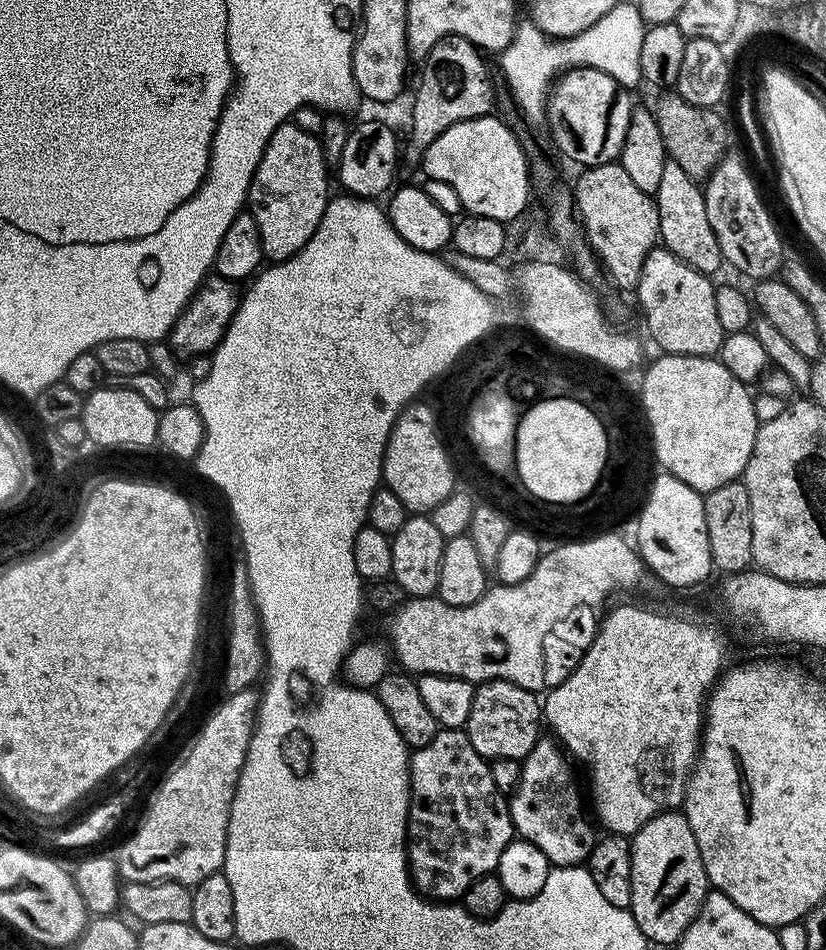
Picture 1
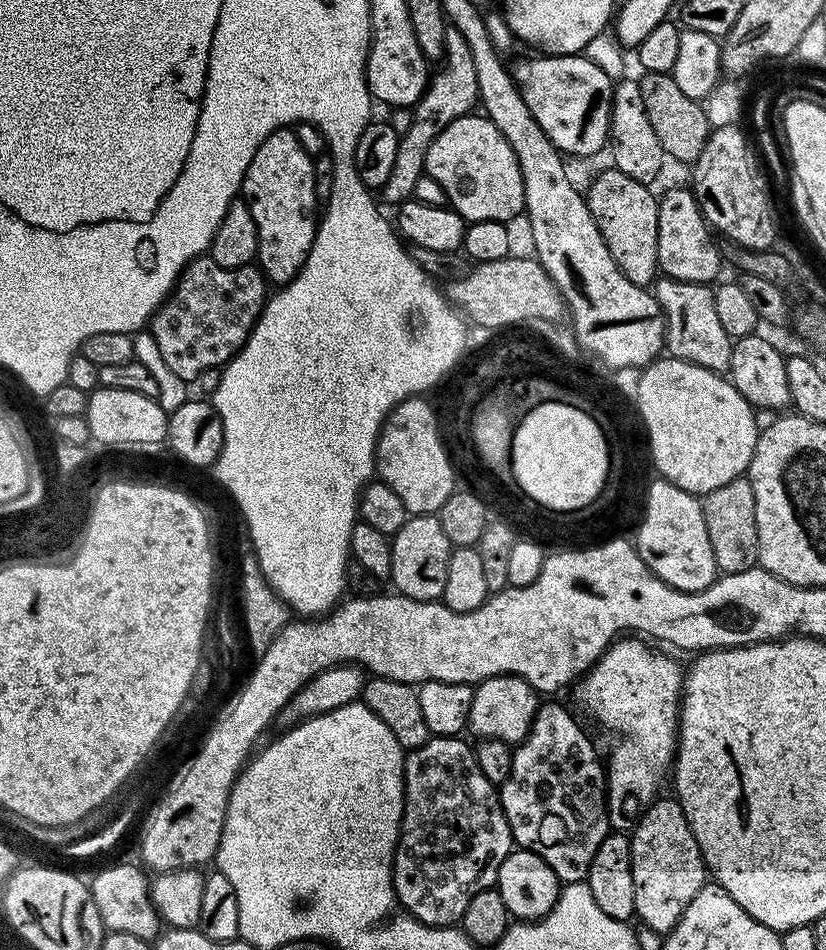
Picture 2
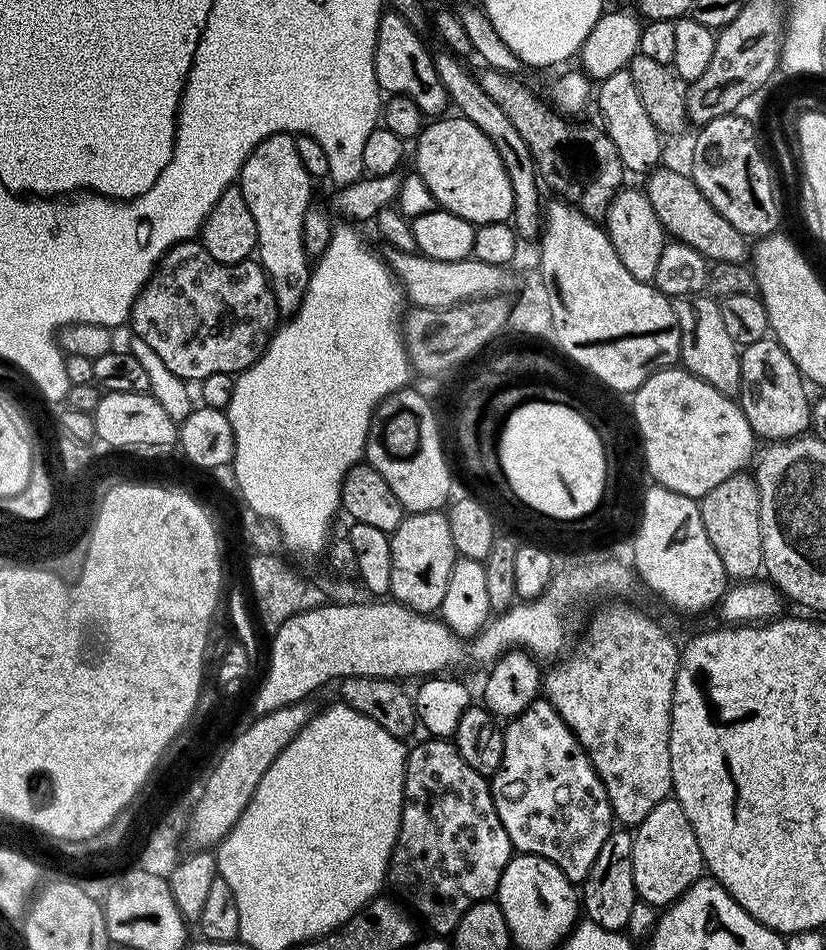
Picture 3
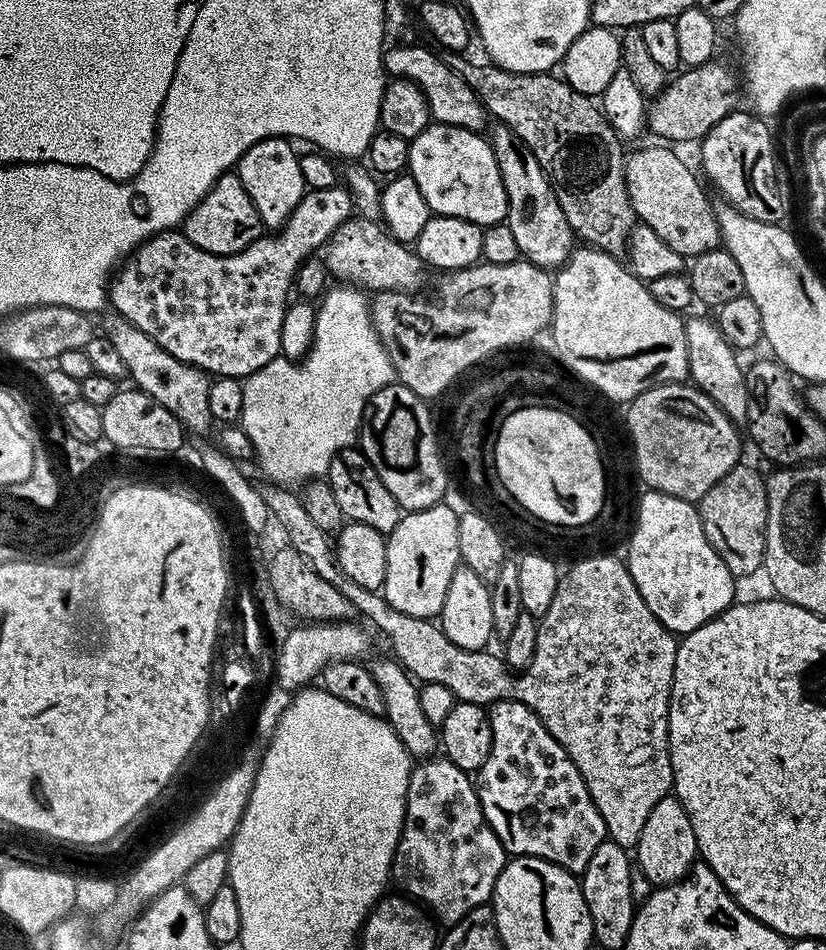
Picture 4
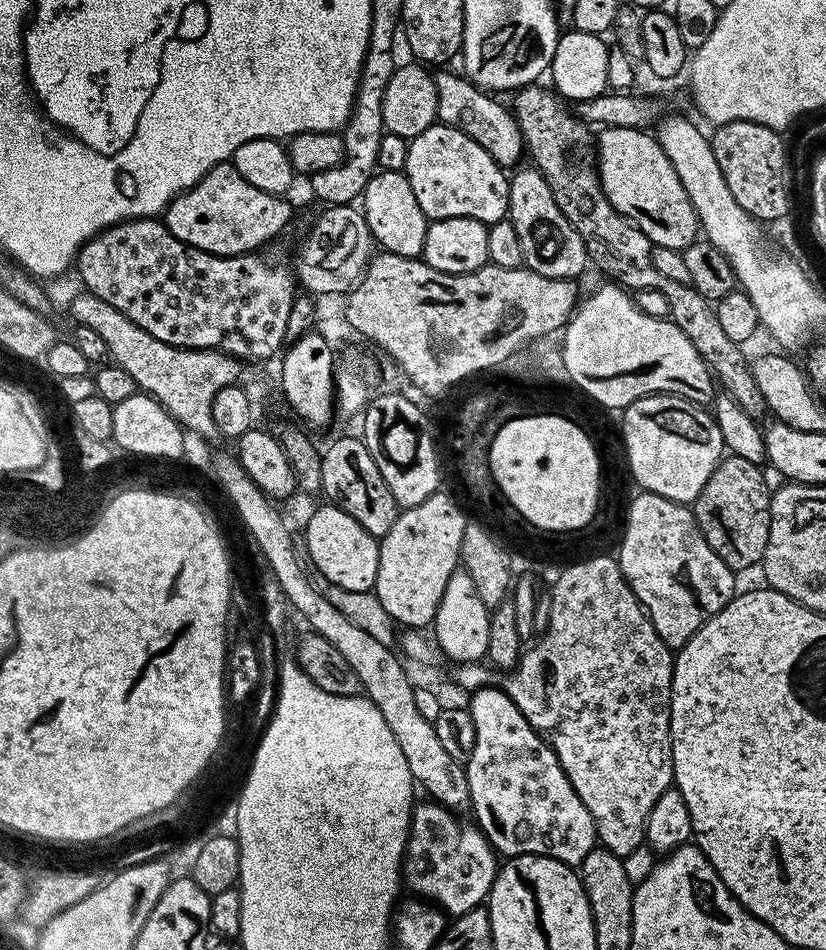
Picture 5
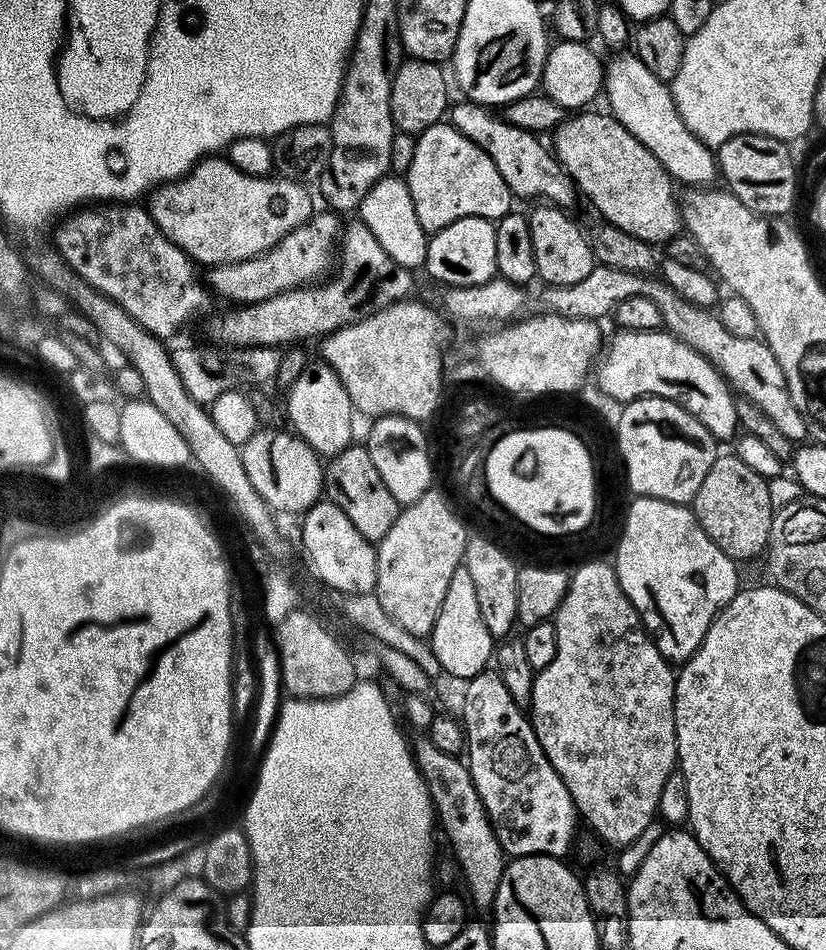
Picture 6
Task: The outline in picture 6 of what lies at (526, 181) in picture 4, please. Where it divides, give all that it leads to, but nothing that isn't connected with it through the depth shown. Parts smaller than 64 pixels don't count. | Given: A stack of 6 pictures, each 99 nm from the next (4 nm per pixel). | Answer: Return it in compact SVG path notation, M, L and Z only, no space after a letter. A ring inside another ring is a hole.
M547 202L535 205L533 212L527 213L530 226L530 242L534 245L536 275L548 286L568 288L571 284L582 282L594 266L592 246L586 232L568 217L565 209L557 208Z

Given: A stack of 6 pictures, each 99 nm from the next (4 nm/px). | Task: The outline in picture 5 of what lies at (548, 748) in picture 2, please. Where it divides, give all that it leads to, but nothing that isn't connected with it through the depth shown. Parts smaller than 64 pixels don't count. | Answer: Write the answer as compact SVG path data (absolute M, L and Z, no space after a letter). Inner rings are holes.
M499 687L479 688L478 691L471 693L469 700L472 701L467 701L466 707L470 718L474 718L474 754L470 754L466 765L468 785L470 786L470 812L476 815L474 817L475 823L480 831L484 833L484 837L490 841L497 853L504 858L513 856L549 856L569 866L580 865L586 858L586 854L590 854L592 849L597 847L598 844L594 818L590 818L590 810L586 810L586 806L582 806L582 798L578 798L578 794L574 794L574 786L570 786L570 778L566 778L558 758L552 753L552 747L545 744L543 738L530 726L530 722L526 722L522 710L518 710L518 706L514 706L511 698Z

